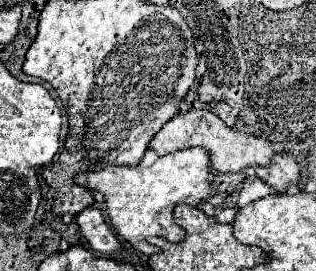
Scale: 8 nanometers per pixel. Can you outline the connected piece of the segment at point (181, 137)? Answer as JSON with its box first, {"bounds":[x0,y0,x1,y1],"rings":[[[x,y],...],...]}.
{"bounds":[150,110,274,172],"rings":[[[188,110],[186,114],[176,114],[172,120],[168,120],[160,132],[150,140],[150,150],[154,150],[158,156],[178,152],[184,148],[200,146],[210,154],[210,164],[216,172],[240,172],[248,166],[264,166],[272,158],[274,150],[268,140],[262,140],[258,136],[242,134],[232,128],[228,128],[214,112],[210,110]]]}

